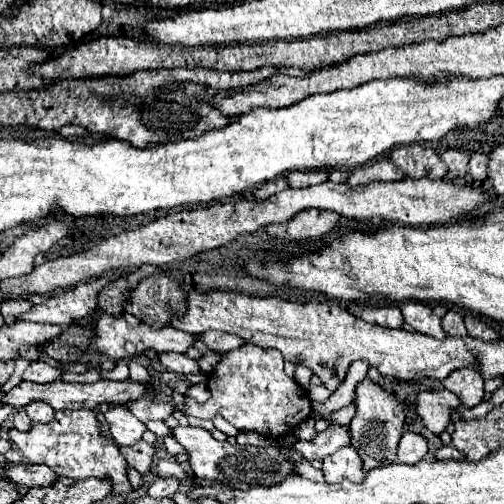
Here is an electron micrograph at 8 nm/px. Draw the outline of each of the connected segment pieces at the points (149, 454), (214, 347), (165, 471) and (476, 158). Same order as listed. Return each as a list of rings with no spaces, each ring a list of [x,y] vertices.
[[[143,439],[137,441],[135,445],[129,445],[129,447],[119,447],[121,455],[125,457],[125,461],[135,467],[141,475],[145,475],[149,469],[151,469],[151,463],[153,463],[153,457],[157,453],[157,449],[149,443],[145,443]]]
[[[207,331],[207,333],[201,333],[199,339],[211,349],[211,351],[221,351],[221,353],[227,353],[227,351],[233,351],[237,347],[243,345],[243,339],[237,337],[237,335],[227,335],[223,331]]]
[[[173,457],[157,459],[153,469],[155,469],[155,473],[157,473],[159,477],[177,477],[181,483],[185,483],[185,485],[193,485],[191,477],[185,473],[185,469],[183,469]]]
[[[473,153],[468,162],[468,171],[475,181],[487,179],[488,155],[482,153]]]

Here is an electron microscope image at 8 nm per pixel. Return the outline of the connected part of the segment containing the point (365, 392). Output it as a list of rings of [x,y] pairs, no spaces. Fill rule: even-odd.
[[[363,379],[357,383],[355,417],[349,423],[349,433],[351,433],[351,445],[361,455],[365,469],[373,469],[373,465],[387,465],[391,455],[393,455],[393,461],[397,461],[397,443],[403,435],[403,425],[405,425],[405,409],[403,409],[403,403],[397,401],[393,393],[385,391],[381,385],[373,383],[371,379]],[[371,453],[387,453],[387,459],[377,461],[371,457]]]

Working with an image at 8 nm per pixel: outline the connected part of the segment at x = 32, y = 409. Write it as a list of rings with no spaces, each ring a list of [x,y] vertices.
[[[31,401],[31,405],[27,405],[25,411],[31,417],[31,421],[39,421],[39,423],[49,423],[55,413],[45,401]]]

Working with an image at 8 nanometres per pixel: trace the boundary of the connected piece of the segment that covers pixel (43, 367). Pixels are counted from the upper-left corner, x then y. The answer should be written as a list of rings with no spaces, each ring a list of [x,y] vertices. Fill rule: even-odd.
[[[33,361],[29,365],[29,369],[25,371],[23,379],[25,381],[35,381],[35,383],[51,383],[51,381],[59,381],[61,375],[63,375],[61,369],[51,367],[51,365],[43,363],[43,361]]]

